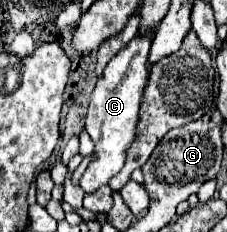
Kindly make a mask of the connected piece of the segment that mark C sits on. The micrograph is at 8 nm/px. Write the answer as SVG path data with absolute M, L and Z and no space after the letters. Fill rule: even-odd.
M136 35L118 55L110 59L102 77L96 81L92 91L88 115L86 115L86 131L96 145L96 159L88 165L84 175L80 177L80 187L90 193L98 187L106 185L110 177L114 177L126 159L126 149L134 143L134 127L138 123L138 107L142 101L142 89L148 79L148 51L150 51L152 35Z

